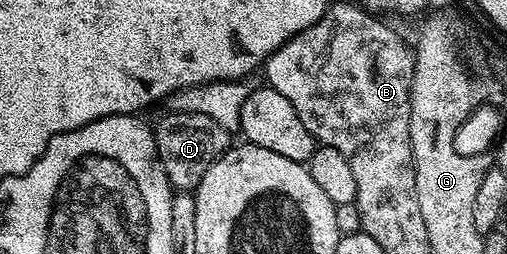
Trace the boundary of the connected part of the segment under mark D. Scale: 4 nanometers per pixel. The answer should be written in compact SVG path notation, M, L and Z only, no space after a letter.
M202 112L165 113L160 123L155 123L158 160L168 177L168 185L176 192L192 192L199 186L202 176L233 145L233 135L218 120L202 116Z

